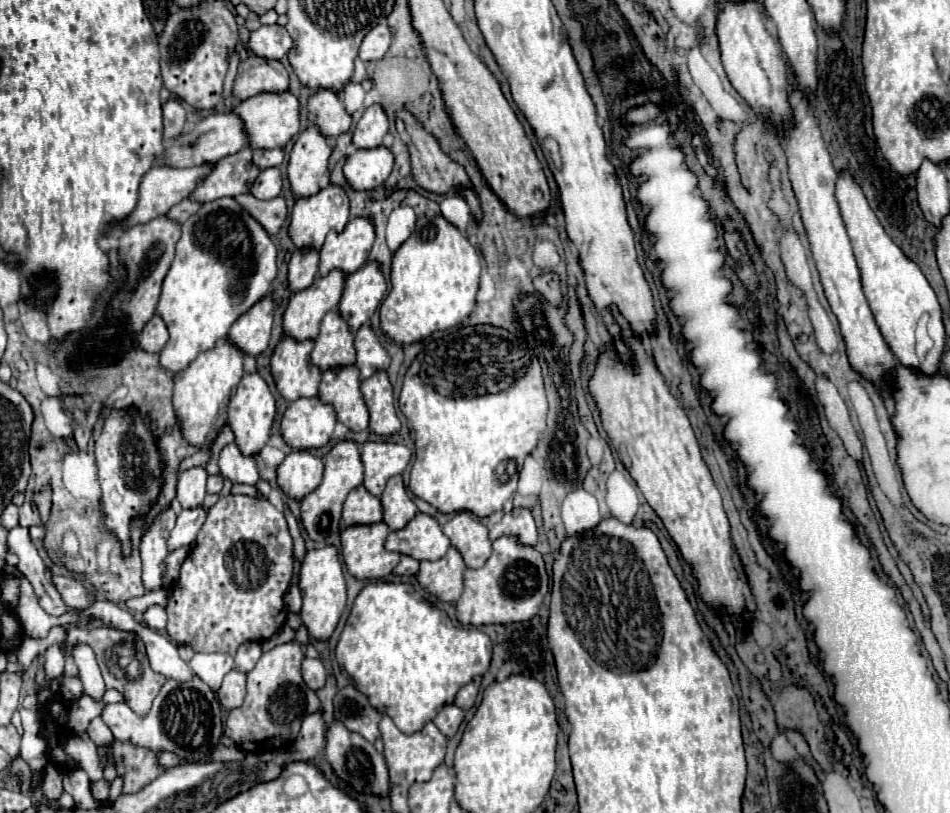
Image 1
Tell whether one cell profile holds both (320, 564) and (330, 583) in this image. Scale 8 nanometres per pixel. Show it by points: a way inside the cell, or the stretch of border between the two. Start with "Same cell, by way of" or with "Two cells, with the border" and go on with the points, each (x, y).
Same cell, by way of (329, 574)

